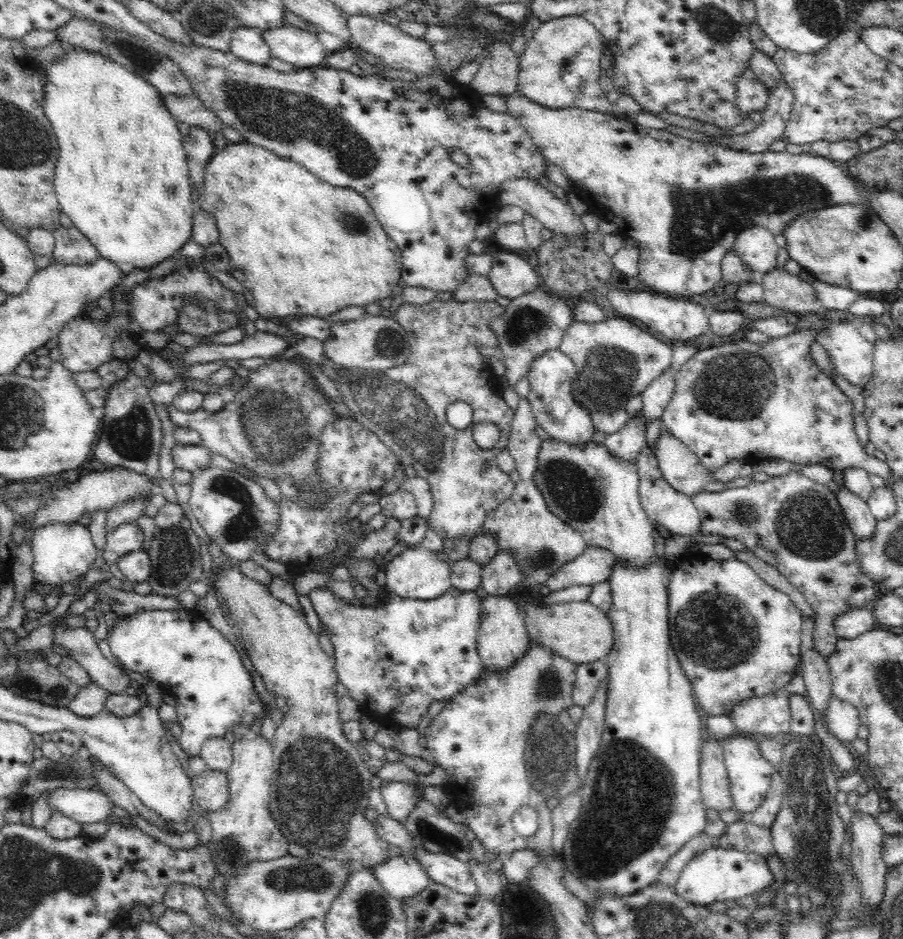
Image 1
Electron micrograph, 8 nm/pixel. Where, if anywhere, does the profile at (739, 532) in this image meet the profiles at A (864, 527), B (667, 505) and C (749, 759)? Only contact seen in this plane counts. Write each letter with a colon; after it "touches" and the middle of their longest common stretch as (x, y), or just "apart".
A: touches (844, 516)
B: touches (698, 513)
C: apart

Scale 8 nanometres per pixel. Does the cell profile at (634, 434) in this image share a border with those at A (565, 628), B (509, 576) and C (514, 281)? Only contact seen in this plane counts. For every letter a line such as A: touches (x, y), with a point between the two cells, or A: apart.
A: apart
B: apart
C: apart

